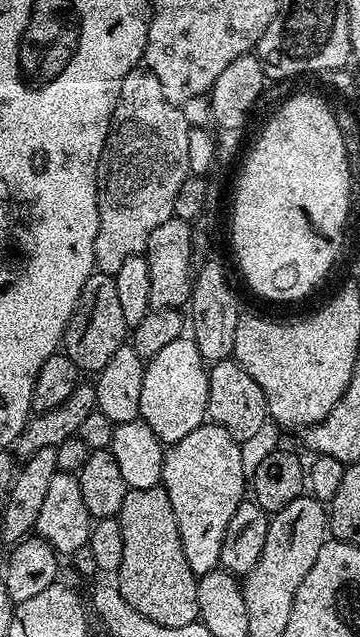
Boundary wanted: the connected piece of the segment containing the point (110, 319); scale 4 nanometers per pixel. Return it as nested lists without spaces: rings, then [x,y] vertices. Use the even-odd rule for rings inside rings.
[[[95,271],[89,276],[87,283],[83,283],[77,310],[71,315],[69,325],[65,328],[63,352],[69,356],[71,363],[77,365],[78,370],[85,372],[86,369],[90,375],[96,375],[103,367],[107,367],[107,359],[111,359],[111,355],[115,355],[115,351],[126,344],[130,329],[123,319],[115,279],[108,273]]]

